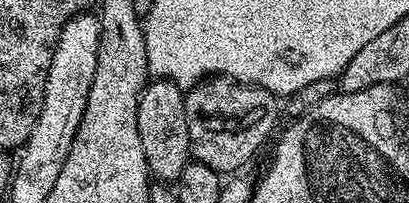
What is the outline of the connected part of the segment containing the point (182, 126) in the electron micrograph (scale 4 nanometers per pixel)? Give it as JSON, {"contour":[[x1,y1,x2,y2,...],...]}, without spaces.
{"contour":[[152,78,138,98,138,139,142,141,142,154,146,154,149,173,160,182,175,182,190,163,192,151,185,95,185,89,172,80]]}

